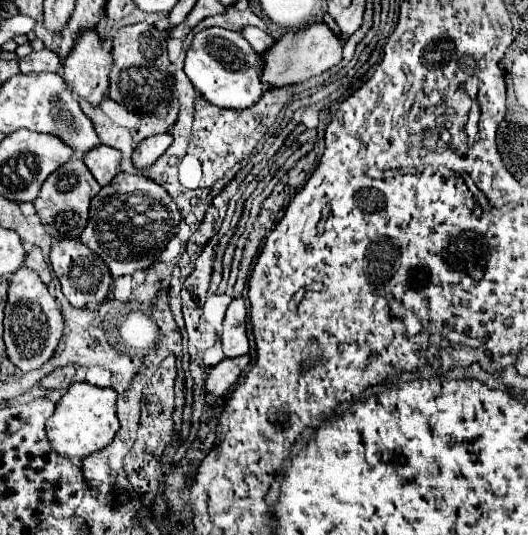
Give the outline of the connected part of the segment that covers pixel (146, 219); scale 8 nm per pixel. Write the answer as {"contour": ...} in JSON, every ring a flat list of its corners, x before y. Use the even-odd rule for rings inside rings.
{"contour":[[117,173,115,179,93,197,89,223,79,239,107,263,113,277,121,277,137,269,147,269,157,261,169,239,177,233,179,221,179,209,161,185,143,175]]}

